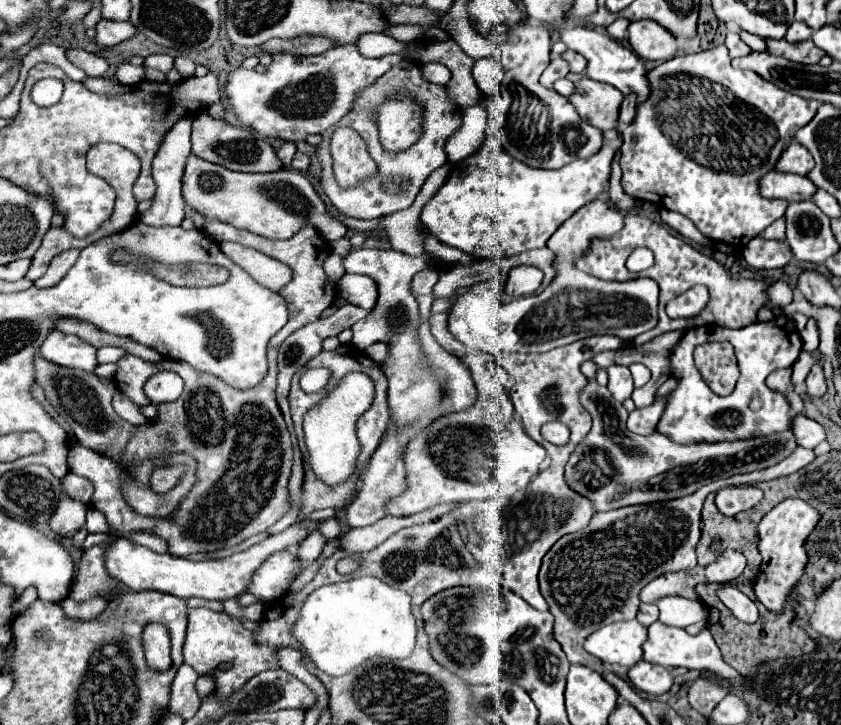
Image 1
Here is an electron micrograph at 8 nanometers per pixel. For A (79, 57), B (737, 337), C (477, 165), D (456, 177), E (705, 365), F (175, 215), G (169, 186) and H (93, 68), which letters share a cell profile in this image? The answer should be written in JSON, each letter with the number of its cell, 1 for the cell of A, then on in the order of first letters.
{"A":1,"B":2,"C":3,"D":3,"E":4,"F":5,"G":5,"H":1}

